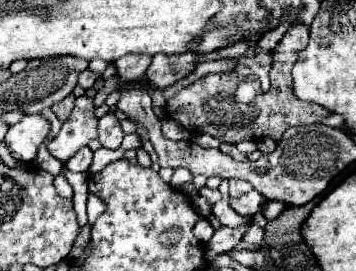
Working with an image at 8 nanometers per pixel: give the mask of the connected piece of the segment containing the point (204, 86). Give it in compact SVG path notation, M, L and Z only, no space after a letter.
M293 25L279 45L273 51L273 67L271 67L271 89L263 91L257 79L241 77L235 71L231 73L215 73L195 81L191 87L179 91L173 99L167 101L167 115L185 127L191 133L207 133L225 143L239 143L245 139L259 141L263 137L271 137L275 141L293 127L293 125L309 125L321 123L329 115L323 107L307 101L299 101L291 91L291 69L297 61L297 55L309 43L309 27Z

